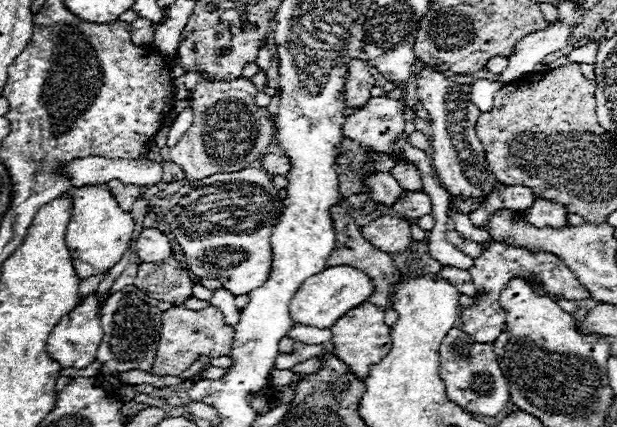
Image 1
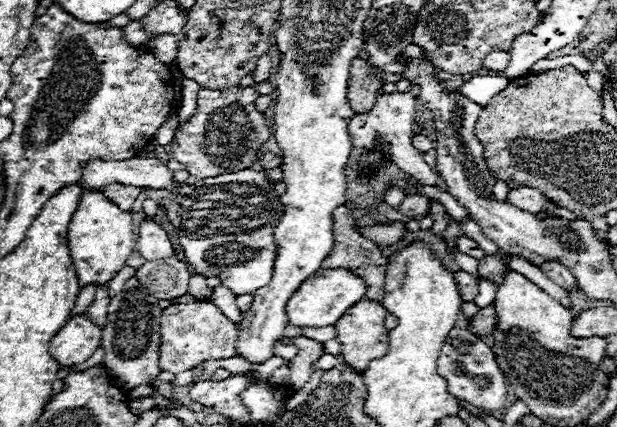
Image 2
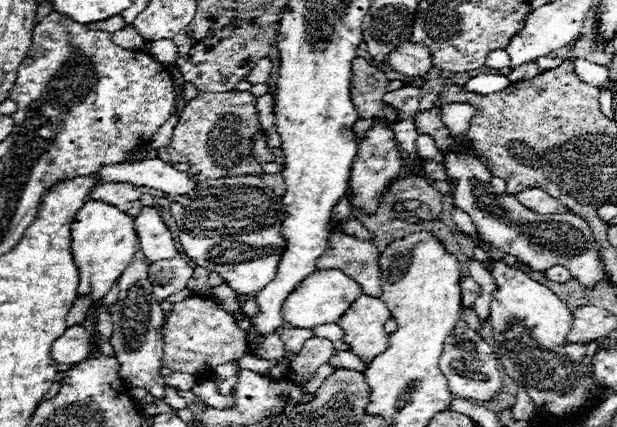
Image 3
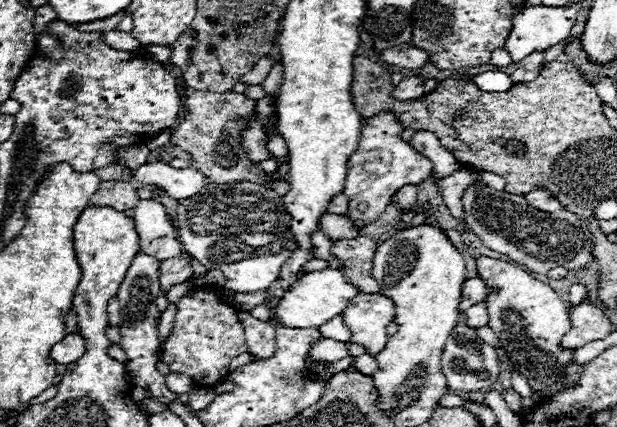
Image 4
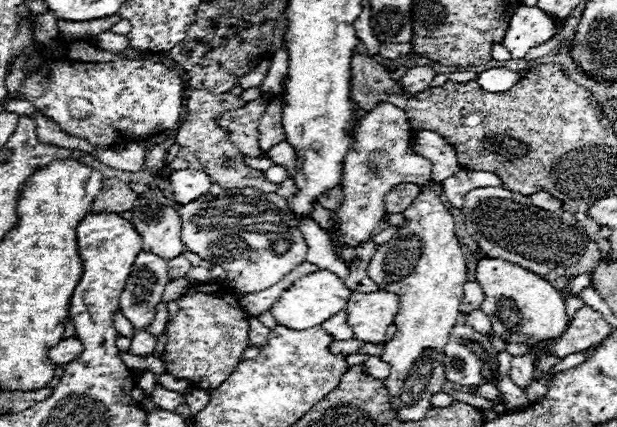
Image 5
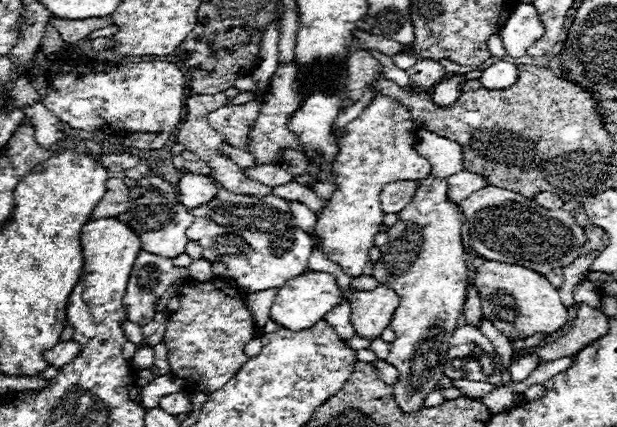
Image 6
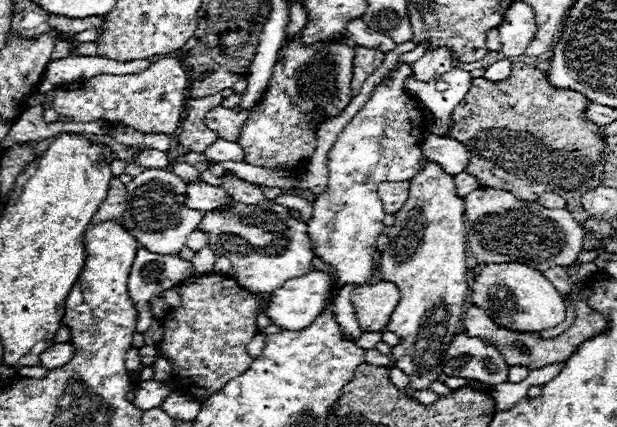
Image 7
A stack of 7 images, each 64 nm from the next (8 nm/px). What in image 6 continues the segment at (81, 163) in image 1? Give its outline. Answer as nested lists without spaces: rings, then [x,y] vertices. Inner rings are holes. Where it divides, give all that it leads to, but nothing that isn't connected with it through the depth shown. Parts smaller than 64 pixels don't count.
[[[186,174],[178,182],[180,188],[180,202],[186,208],[196,208],[208,204],[216,198],[214,182],[204,174]]]

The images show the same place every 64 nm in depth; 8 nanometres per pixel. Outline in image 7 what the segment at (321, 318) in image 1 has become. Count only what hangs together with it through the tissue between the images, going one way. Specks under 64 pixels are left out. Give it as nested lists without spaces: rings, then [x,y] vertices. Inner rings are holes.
[[[308,272],[300,278],[292,278],[286,280],[280,288],[276,288],[276,292],[270,294],[270,300],[266,304],[266,314],[272,320],[272,324],[284,328],[284,330],[302,330],[306,326],[310,326],[316,316],[324,310],[324,306],[330,302],[330,290],[332,290],[332,280],[326,272]]]

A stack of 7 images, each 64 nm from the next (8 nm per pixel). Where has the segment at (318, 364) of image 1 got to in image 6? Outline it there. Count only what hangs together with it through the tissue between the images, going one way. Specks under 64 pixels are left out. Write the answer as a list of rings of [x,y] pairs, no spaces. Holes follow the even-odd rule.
[[[374,362],[374,366],[376,366],[376,370],[378,370],[378,376],[380,376],[380,380],[384,380],[386,384],[396,384],[398,380],[398,370],[394,368],[394,366],[390,366],[390,364],[386,364],[386,362]]]

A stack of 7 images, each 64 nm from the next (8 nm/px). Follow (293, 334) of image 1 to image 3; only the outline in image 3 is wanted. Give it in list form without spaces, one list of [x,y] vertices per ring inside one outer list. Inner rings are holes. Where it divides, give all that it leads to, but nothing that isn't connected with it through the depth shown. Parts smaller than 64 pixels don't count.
[[[336,322],[316,326],[316,328],[314,328],[314,334],[316,334],[318,338],[328,338],[328,340],[342,340],[342,338],[344,338],[344,330],[342,330]]]

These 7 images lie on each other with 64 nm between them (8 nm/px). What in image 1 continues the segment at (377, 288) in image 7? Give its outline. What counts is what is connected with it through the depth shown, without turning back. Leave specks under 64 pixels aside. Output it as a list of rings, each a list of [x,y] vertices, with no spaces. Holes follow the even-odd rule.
[[[364,302],[352,310],[348,310],[332,328],[332,342],[334,342],[334,348],[336,348],[336,356],[350,368],[352,374],[360,376],[364,380],[364,376],[368,374],[370,366],[374,362],[380,362],[388,350],[390,350],[390,328],[384,324],[384,310],[370,304],[370,302]]]

